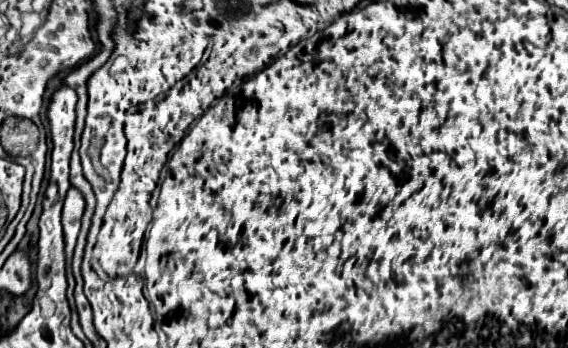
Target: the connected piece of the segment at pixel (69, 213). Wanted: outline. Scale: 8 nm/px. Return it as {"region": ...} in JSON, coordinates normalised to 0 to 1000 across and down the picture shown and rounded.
{"region":[[[125,537],[121,560],[114,566],[114,595],[111,595],[111,664],[114,664],[114,727],[118,727],[118,744],[129,739],[136,675],[139,675],[139,658],[143,658],[146,606],[150,606],[150,572],[146,572],[139,543]]]}

